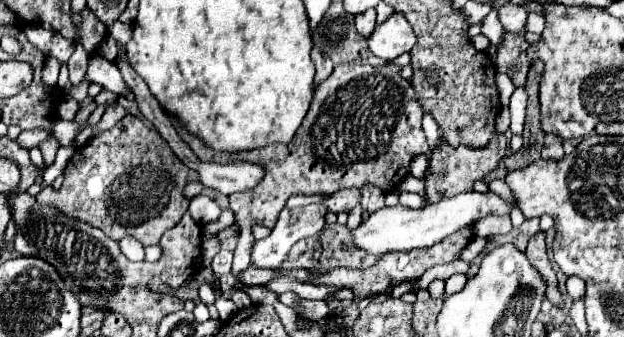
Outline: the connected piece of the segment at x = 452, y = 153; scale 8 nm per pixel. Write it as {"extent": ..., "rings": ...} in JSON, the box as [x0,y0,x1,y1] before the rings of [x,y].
{"extent":[425,131,507,203],"rings":[[[497,131],[497,135],[481,149],[473,149],[473,147],[449,147],[445,143],[439,145],[439,149],[435,149],[429,157],[429,175],[427,175],[427,183],[425,183],[425,191],[427,191],[427,203],[435,203],[443,197],[453,197],[457,193],[465,193],[473,189],[473,181],[475,179],[483,179],[489,171],[493,171],[497,167],[497,163],[501,161],[501,157],[507,151],[507,139],[503,133]]]}

